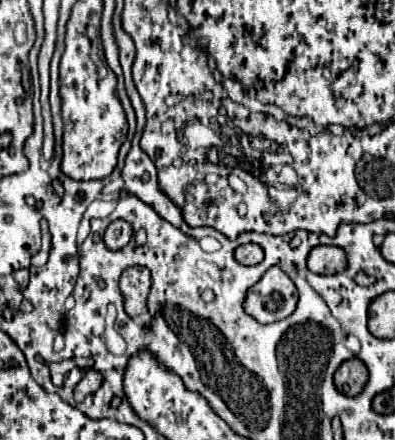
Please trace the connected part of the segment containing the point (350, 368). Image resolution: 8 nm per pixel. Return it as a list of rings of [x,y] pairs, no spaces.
[[[345,360],[335,372],[335,386],[347,396],[357,396],[365,388],[367,368],[361,360]]]

